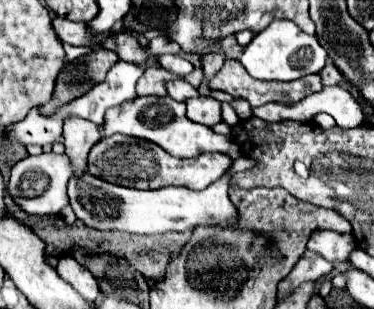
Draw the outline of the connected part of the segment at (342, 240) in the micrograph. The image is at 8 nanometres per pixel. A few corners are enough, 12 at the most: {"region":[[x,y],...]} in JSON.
{"region":[[316,230],[308,250],[330,264],[350,264],[352,234]]}

